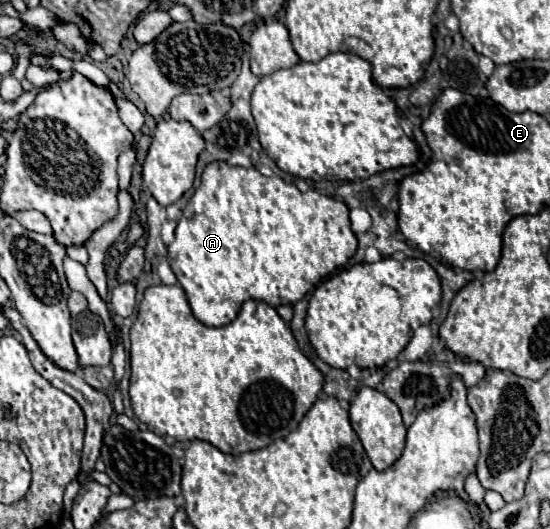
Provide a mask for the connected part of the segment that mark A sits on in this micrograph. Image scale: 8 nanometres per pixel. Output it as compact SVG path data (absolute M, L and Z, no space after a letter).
M209 163L201 185L195 189L175 229L175 241L167 247L167 261L187 293L193 315L211 327L229 325L241 305L249 299L265 301L271 307L295 305L321 279L347 265L357 251L357 237L351 231L349 207L315 189L305 193L281 177L265 177L255 167L231 167L227 163Z

